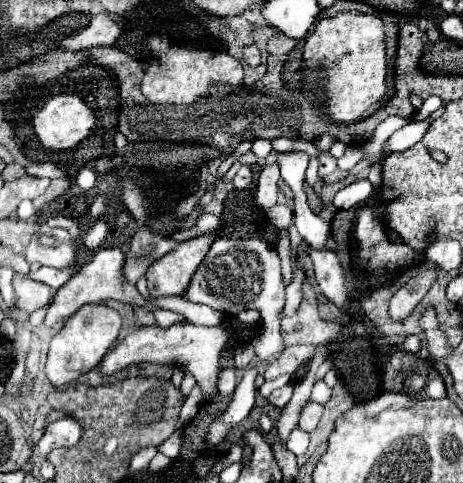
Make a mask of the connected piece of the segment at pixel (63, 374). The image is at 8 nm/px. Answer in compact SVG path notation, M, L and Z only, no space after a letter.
M92 303L78 309L50 343L48 361L46 361L46 375L50 383L54 387L62 387L76 381L80 375L88 373L90 369L94 369L102 361L110 345L116 343L120 329L122 329L122 315L112 307L106 307L102 303Z

